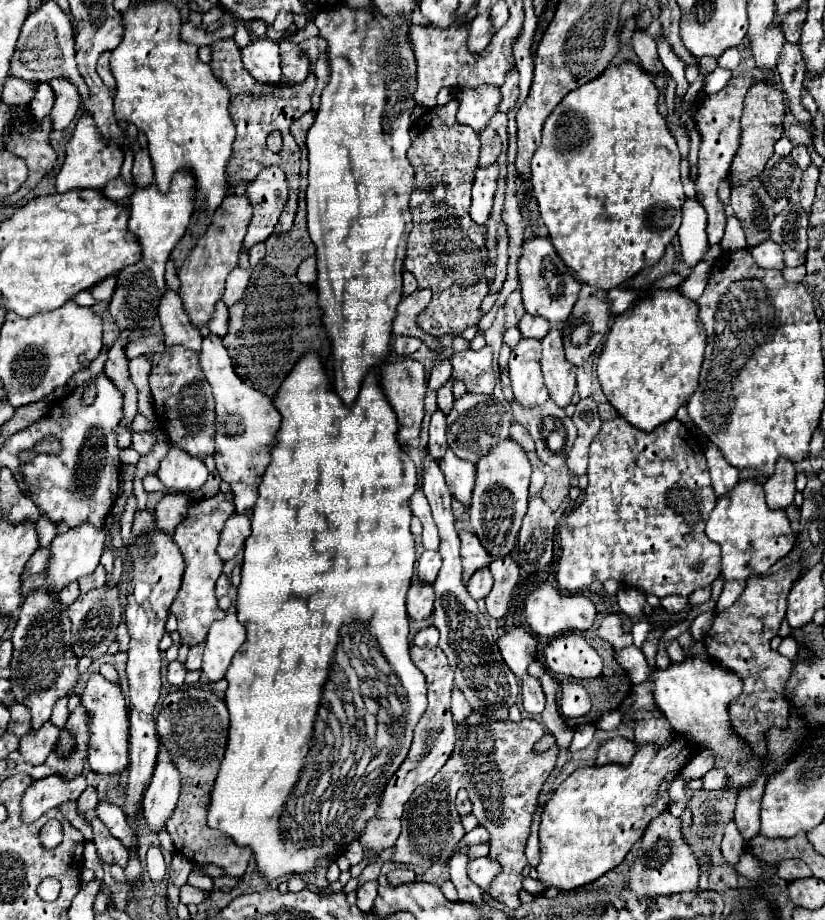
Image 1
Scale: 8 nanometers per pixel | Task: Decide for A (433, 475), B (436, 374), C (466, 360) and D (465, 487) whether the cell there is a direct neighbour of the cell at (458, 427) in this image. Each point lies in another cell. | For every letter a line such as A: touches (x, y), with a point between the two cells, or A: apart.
A: apart
B: apart
C: touches (478, 393)
D: touches (460, 457)

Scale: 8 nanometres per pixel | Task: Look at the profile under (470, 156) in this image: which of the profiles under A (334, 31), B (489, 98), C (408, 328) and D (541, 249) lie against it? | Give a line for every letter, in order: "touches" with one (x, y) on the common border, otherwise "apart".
A: touches (409, 196)
B: touches (459, 121)
C: touches (425, 309)
D: apart

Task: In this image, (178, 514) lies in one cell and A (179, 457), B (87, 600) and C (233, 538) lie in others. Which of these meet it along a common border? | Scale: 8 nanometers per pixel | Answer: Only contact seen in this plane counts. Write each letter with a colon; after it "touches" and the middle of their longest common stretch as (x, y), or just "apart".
A: touches (179, 493)
B: apart
C: apart

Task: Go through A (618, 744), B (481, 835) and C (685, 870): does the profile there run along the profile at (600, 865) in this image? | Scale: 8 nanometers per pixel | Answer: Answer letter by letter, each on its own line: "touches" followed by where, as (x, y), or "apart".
A: touches (618, 763)
B: apart
C: touches (650, 823)

